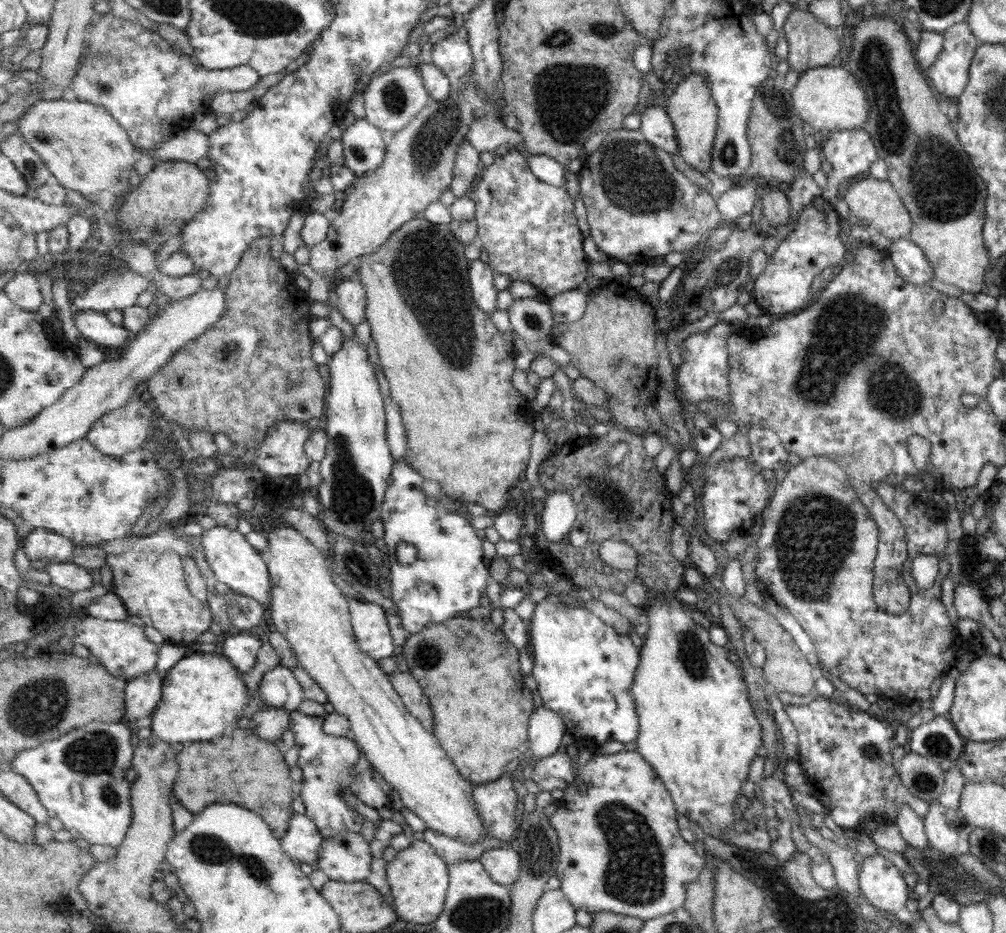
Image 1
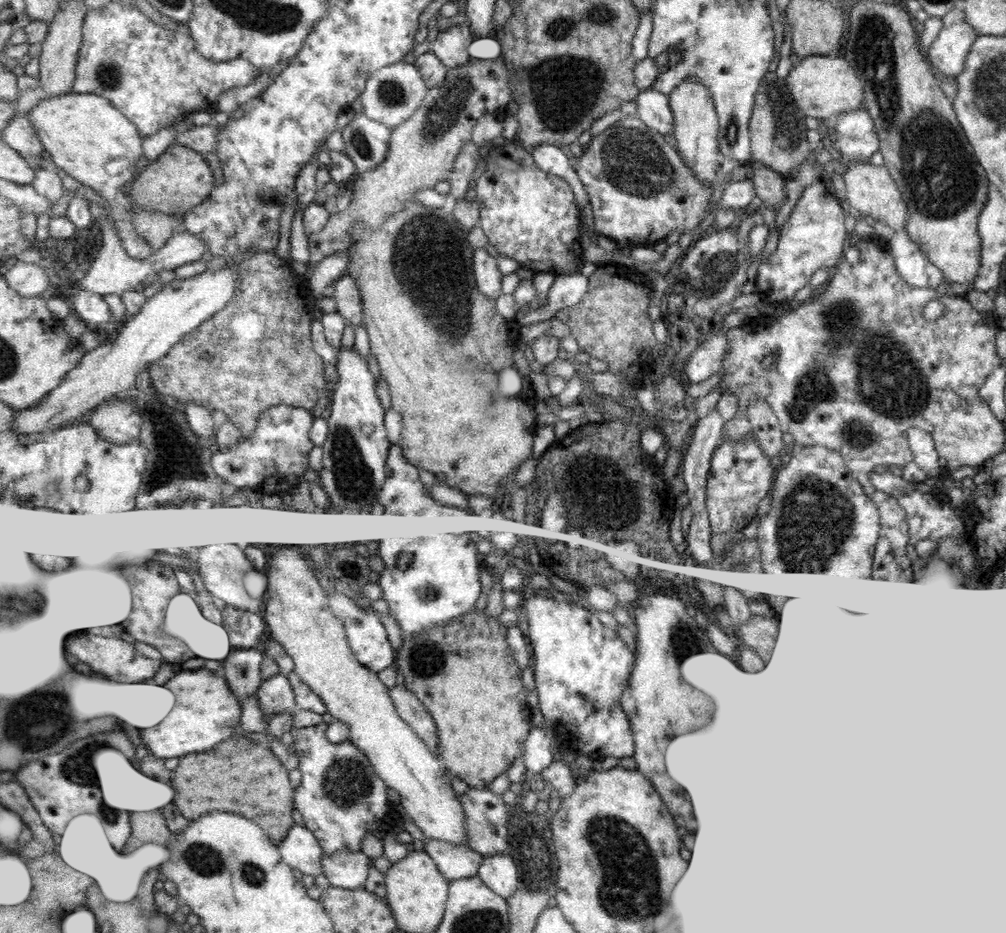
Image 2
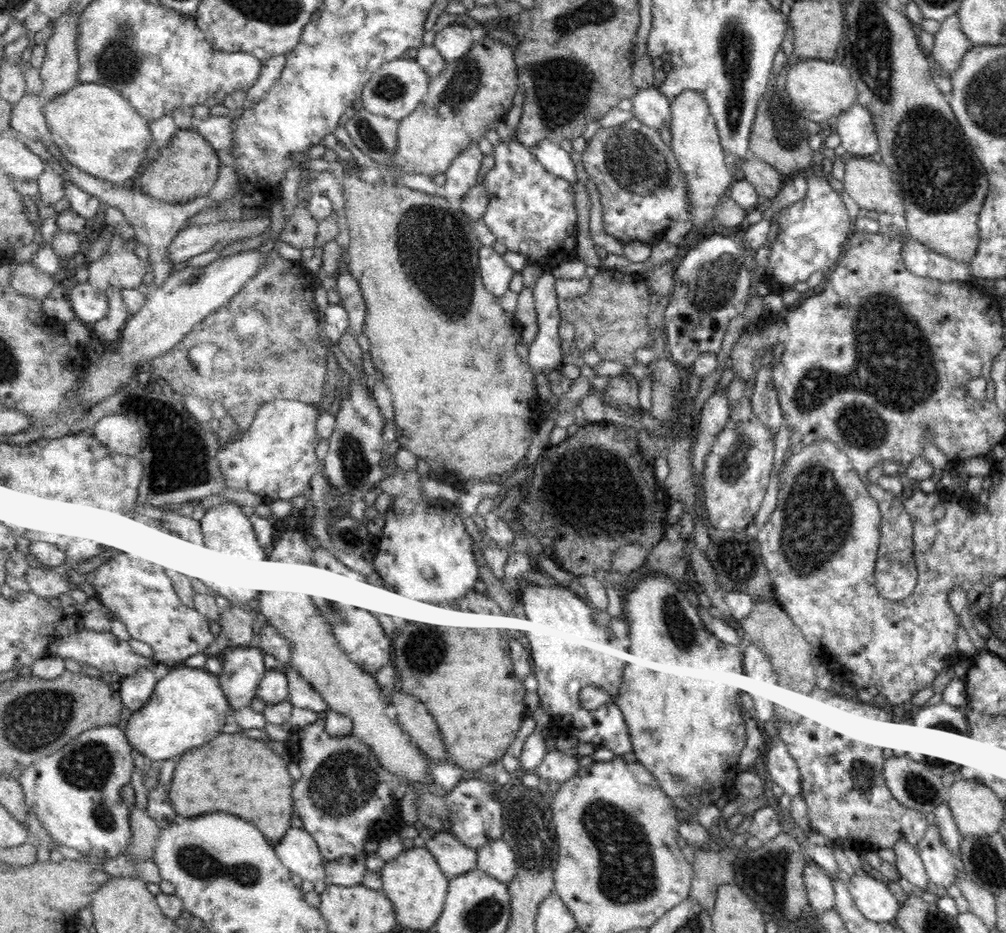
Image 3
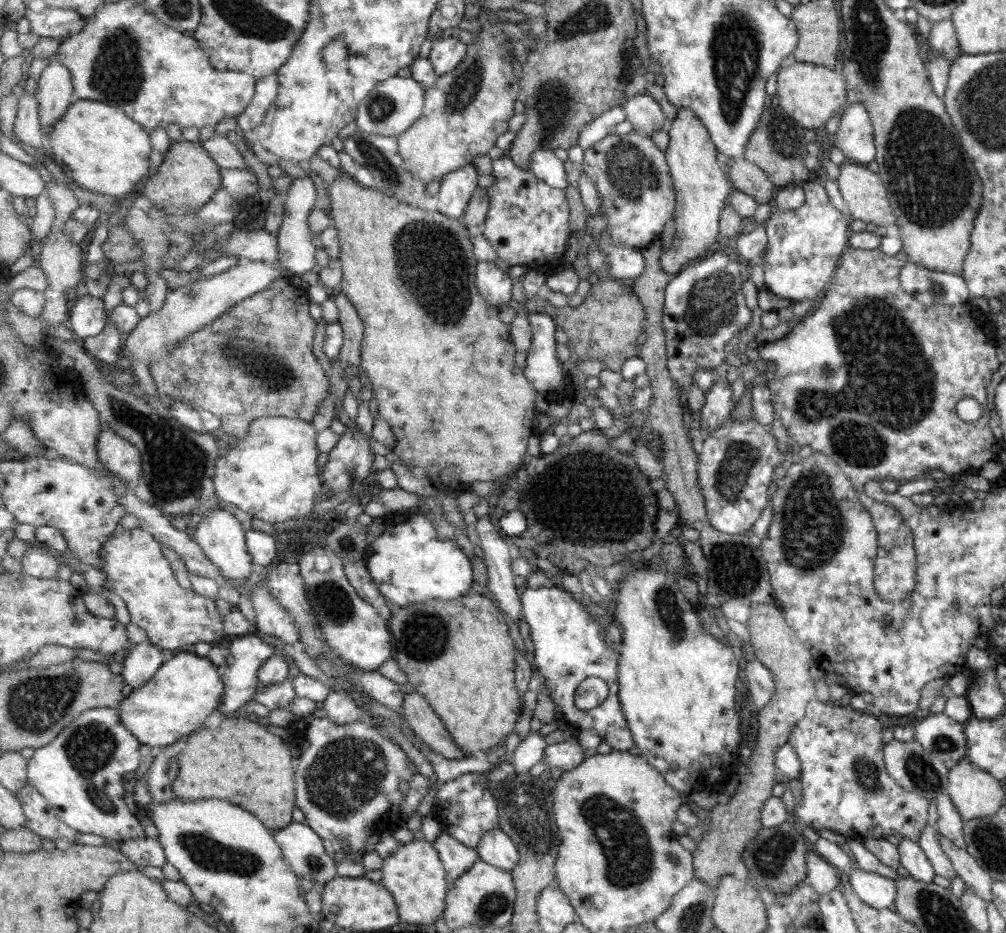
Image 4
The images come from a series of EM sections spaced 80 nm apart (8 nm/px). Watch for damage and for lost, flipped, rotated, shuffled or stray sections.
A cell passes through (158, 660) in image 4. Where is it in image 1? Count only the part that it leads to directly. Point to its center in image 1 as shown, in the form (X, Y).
(144, 697)

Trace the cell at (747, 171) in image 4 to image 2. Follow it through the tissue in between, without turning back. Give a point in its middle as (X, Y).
(769, 188)

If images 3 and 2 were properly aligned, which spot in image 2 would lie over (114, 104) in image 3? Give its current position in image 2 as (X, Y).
(111, 113)

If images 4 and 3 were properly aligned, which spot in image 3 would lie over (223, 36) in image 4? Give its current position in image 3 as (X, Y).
(227, 19)

